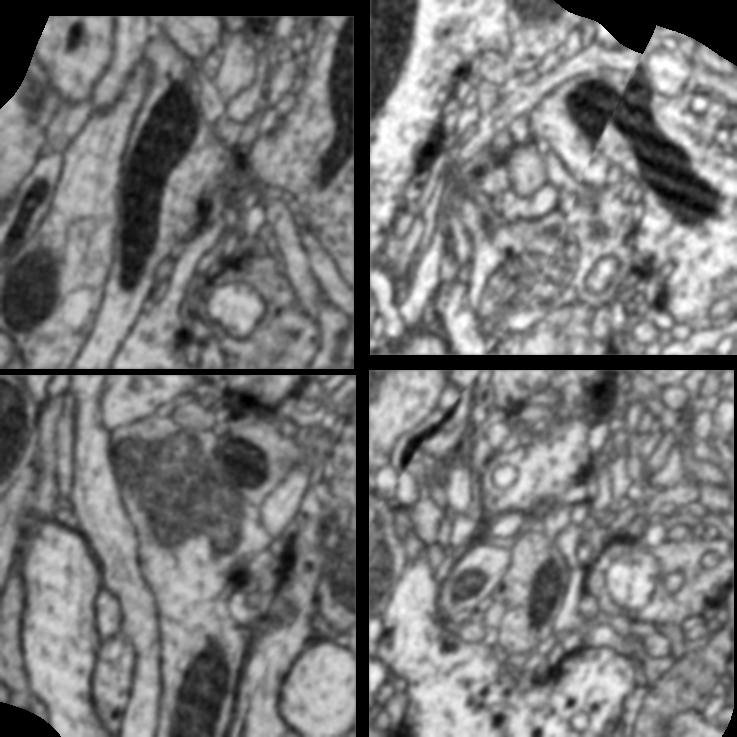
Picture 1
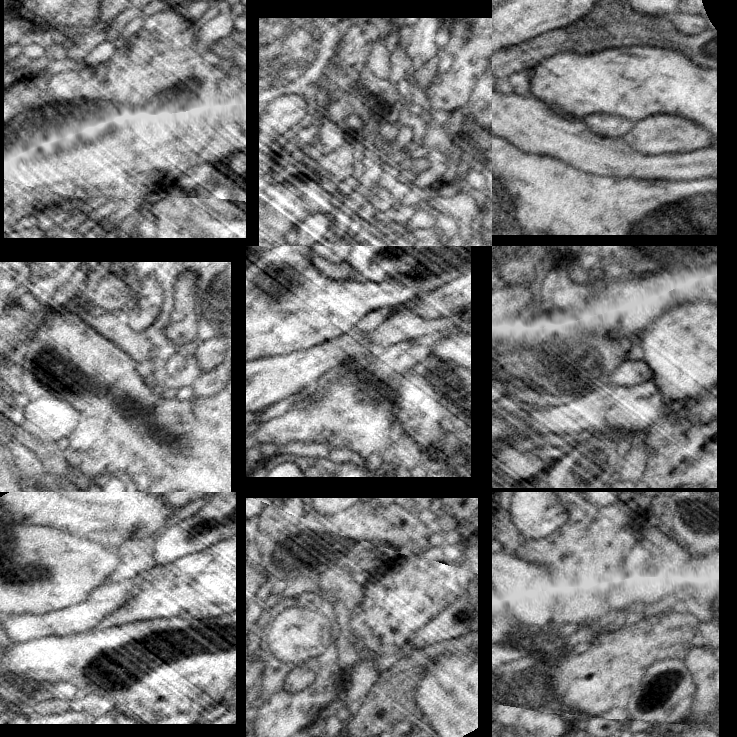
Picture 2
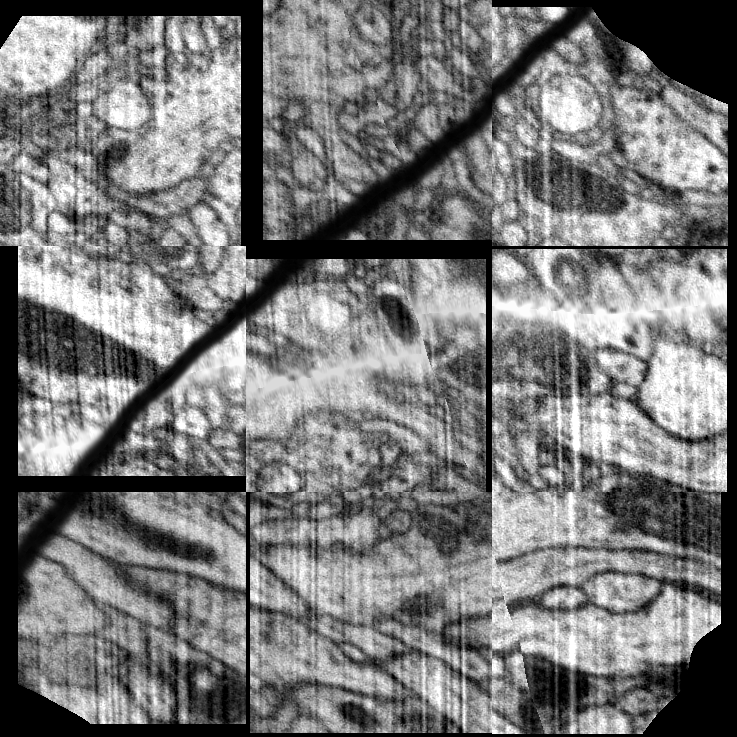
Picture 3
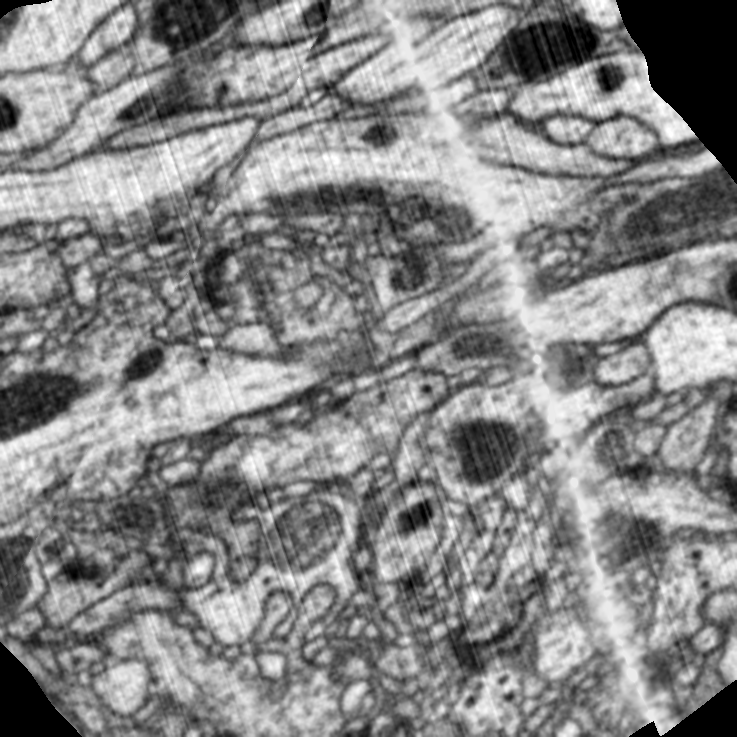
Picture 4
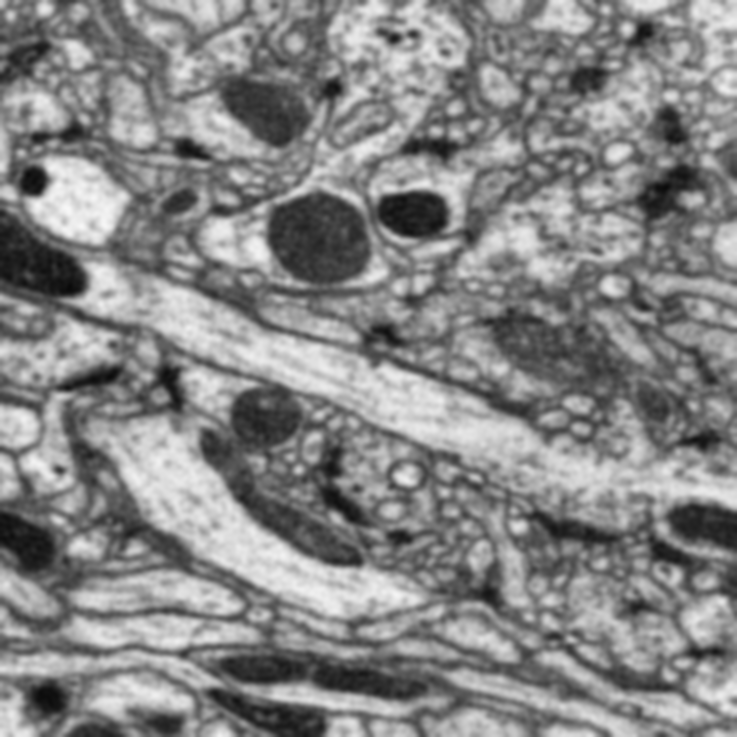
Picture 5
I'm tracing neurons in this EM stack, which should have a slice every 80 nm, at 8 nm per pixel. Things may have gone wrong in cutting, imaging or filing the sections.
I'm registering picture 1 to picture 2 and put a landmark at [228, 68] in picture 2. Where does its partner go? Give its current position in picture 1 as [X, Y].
[300, 225]

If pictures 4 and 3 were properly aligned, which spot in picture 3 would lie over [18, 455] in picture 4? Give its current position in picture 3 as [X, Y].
[32, 280]

